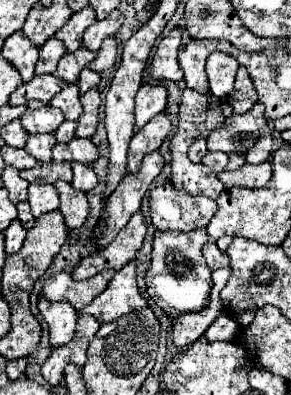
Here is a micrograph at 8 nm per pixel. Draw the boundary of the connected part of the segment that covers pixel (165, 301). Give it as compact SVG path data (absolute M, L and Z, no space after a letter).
M195 229L189 233L179 231L165 231L155 233L153 239L153 253L151 253L151 267L147 271L147 293L149 297L167 313L167 315L183 315L191 311L199 311L207 307L209 293L213 287L211 271L201 255L201 247L209 241L205 239L205 229Z

